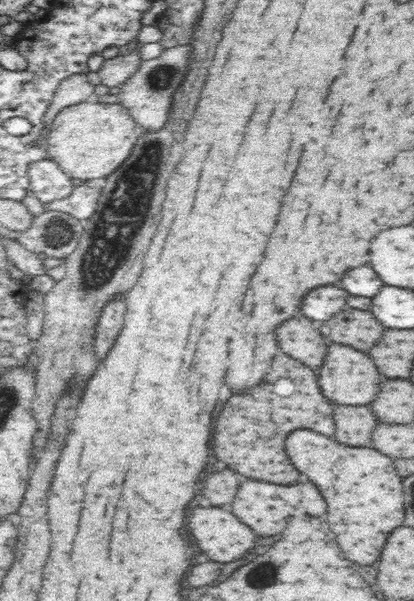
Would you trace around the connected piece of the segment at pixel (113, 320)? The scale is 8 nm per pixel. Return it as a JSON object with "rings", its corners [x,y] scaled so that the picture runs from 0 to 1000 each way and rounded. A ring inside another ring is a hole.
{"rings":[[[280,496],[275,502],[266,502],[246,522],[242,522],[242,536],[232,536],[232,569],[227,569],[227,579],[232,579],[232,589],[237,596],[251,596],[261,589],[261,582],[275,576],[285,556],[290,556],[290,546],[300,539],[300,502],[295,496]]]}

